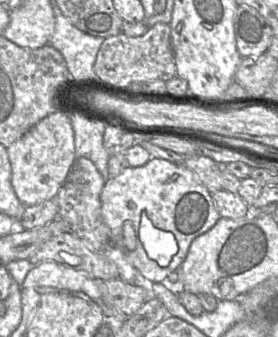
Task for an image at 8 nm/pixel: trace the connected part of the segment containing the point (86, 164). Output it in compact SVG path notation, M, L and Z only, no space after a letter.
M77 157L66 180L55 196L58 206L56 219L65 221L70 227L70 233L89 243L98 253L112 260L118 268L119 278L125 283L134 284L141 273L127 261L127 253L136 249L136 234L130 221L125 221L122 227L122 246L112 241L112 235L101 215L100 195L106 181L88 158Z

